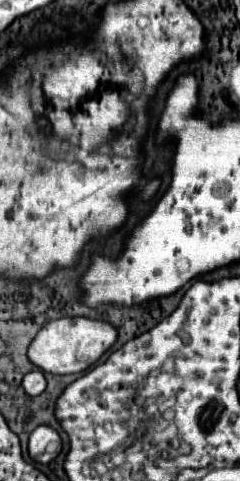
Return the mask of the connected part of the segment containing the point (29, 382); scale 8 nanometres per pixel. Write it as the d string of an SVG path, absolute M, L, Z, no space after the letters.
M34 370L34 372L30 372L30 374L24 376L22 386L24 386L24 390L26 390L28 396L38 396L46 388L46 378L44 378L44 374L40 370Z

